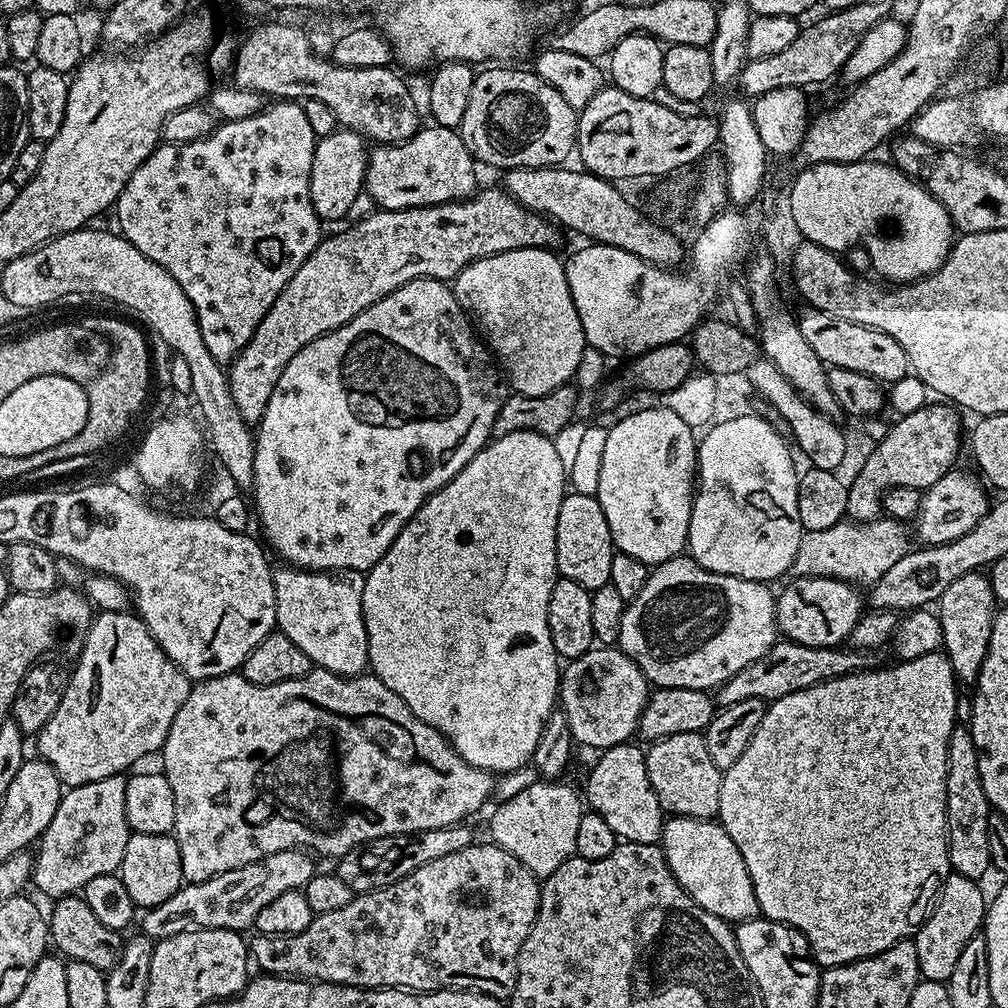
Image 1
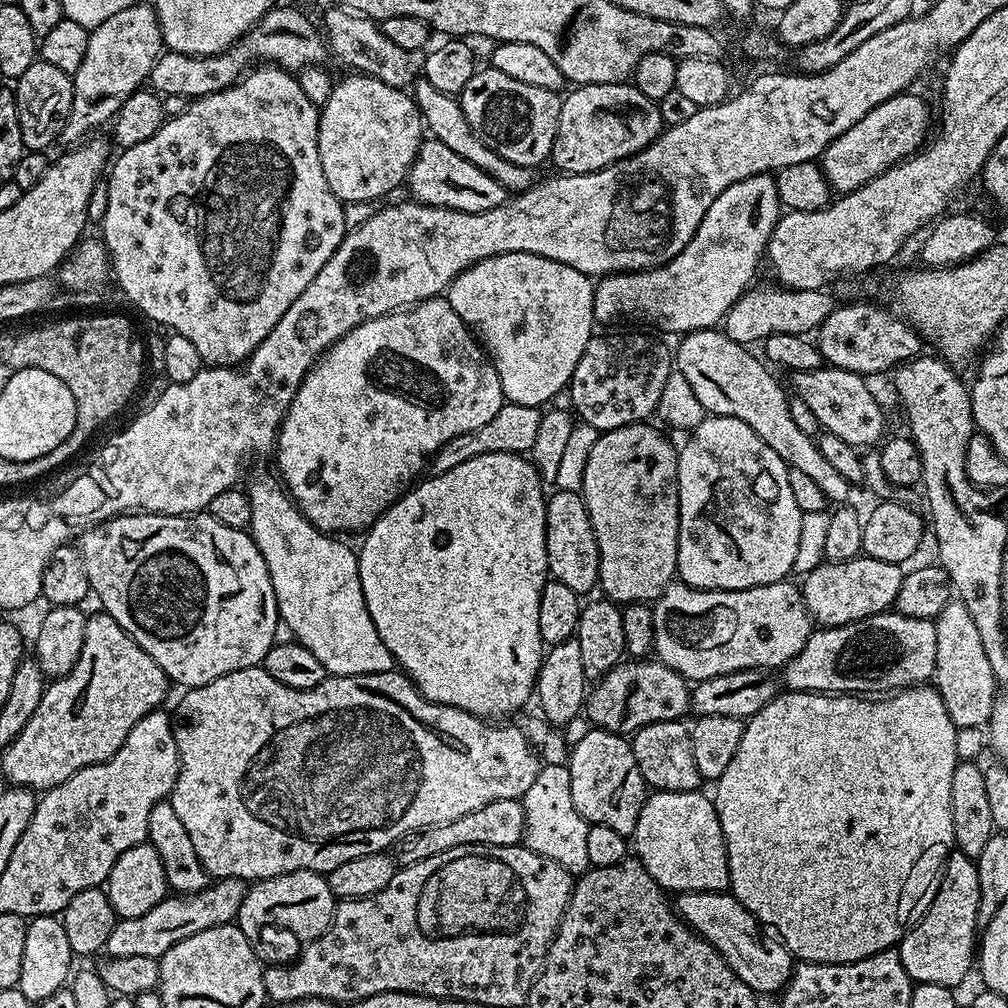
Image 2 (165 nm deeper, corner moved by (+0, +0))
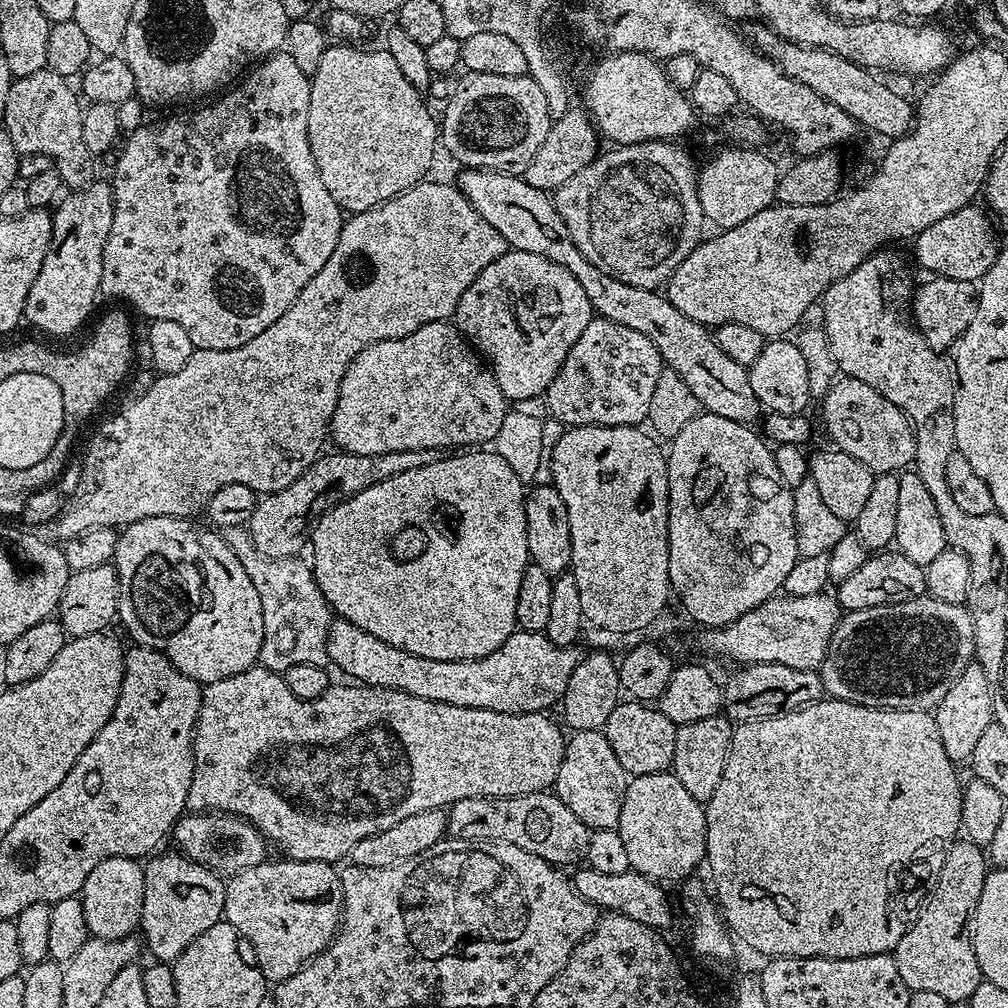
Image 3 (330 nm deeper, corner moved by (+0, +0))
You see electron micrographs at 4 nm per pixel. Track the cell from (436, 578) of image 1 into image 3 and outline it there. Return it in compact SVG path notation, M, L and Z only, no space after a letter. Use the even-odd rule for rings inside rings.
M488 450L468 451L472 452L464 452L461 456L445 455L441 459L430 462L430 466L422 466L418 470L406 470L406 474L394 474L394 478L386 478L386 482L378 482L374 486L366 486L366 490L358 490L358 494L354 494L349 500L343 500L341 504L335 504L333 508L329 508L327 512L323 513L315 521L314 527L310 532L310 552L312 548L310 565L316 577L317 585L333 613L343 620L348 620L352 624L358 625L362 630L378 636L382 642L390 642L390 646L398 646L402 650L406 650L410 654L418 654L422 658L438 658L439 660L473 660L474 658L482 658L486 654L498 650L498 646L502 646L506 642L506 638L510 638L512 633L517 631L518 628L516 623L518 590L522 587L522 574L528 569L530 563L528 559L528 534L526 532L526 506L524 505L526 484L518 478L517 474L514 474L514 470L510 468L509 463L500 457L495 450L489 450L489 452L484 452Z

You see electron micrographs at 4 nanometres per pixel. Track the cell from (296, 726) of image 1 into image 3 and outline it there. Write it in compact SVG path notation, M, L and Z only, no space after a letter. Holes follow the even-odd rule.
M253 666L242 674L234 674L230 678L222 678L213 684L203 685L194 738L194 778L190 784L188 808L235 812L236 815L243 816L273 845L276 843L284 851L281 853L287 859L337 862L336 860L342 859L343 856L345 859L352 848L358 846L358 842L362 842L362 838L370 838L370 834L390 830L390 826L398 826L402 818L422 814L422 810L447 809L462 798L475 796L521 796L531 792L543 792L555 785L558 766L562 766L564 757L566 732L559 723L556 725L551 720L551 715L542 712L506 714L481 708L450 706L442 702L430 702L426 698L418 698L414 694L406 694L393 688L365 686L359 682L344 683L348 684L333 683L318 698L303 700L298 698L298 694L292 693L290 686L286 686L281 673Z

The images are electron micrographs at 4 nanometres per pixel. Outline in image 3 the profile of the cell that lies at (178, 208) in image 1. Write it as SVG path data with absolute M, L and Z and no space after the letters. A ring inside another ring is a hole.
M286 50L273 52L271 56L259 61L239 83L220 94L225 96L217 95L213 104L196 108L193 112L168 116L157 124L145 122L140 128L130 132L127 137L129 140L123 141L124 149L121 150L120 157L116 160L116 169L110 177L115 204L114 222L110 226L110 238L106 238L102 260L100 291L105 297L121 296L122 299L129 300L141 312L140 316L149 321L178 322L178 326L184 327L186 334L190 334L193 349L202 350L234 350L238 346L246 346L250 338L258 338L262 330L270 330L270 326L274 326L274 322L278 322L278 318L282 318L282 314L290 310L298 294L302 294L306 282L310 282L310 278L314 278L314 274L318 274L318 270L326 266L326 258L334 254L334 246L338 246L340 230L345 222L341 208L334 202L334 198L330 198L330 190L326 190L326 185L318 174L318 166L310 150L308 127L311 85L310 77L294 63L294 58L290 58Z

